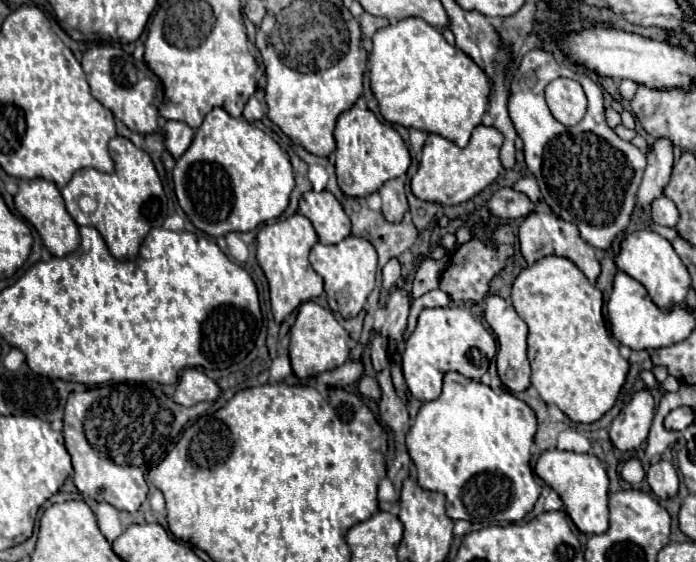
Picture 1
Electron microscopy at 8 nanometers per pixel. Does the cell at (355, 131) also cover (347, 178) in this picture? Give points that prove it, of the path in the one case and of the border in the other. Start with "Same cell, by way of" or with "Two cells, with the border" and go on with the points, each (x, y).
Same cell, by way of (346, 135), (345, 148)

